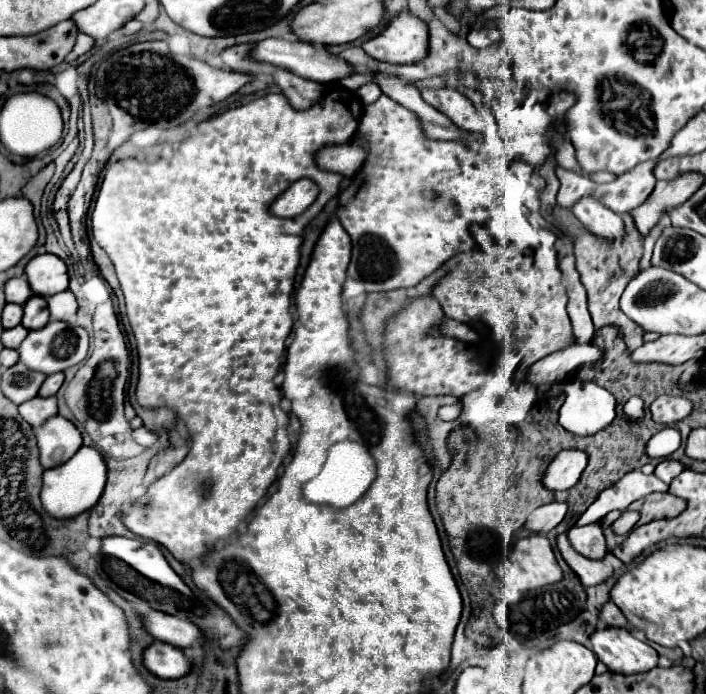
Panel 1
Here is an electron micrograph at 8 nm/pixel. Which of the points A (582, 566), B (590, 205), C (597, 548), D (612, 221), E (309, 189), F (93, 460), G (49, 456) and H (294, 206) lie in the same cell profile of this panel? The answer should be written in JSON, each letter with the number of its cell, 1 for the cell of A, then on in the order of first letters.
{"A":1,"B":2,"C":3,"D":2,"E":4,"F":5,"G":6,"H":4}

